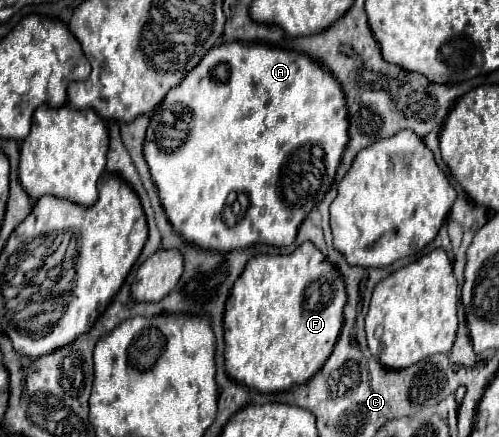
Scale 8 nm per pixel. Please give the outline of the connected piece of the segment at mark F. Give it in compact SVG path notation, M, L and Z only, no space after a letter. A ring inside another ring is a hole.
M311 241L299 245L289 255L255 255L251 259L251 263L247 263L243 275L239 275L239 279L235 281L235 285L231 289L231 295L227 299L227 307L225 307L223 325L225 325L225 369L227 369L227 373L237 383L243 383L243 385L247 385L251 389L257 389L259 393L287 391L293 385L307 383L323 367L323 363L329 359L329 355L331 355L331 351L333 351L333 347L337 343L337 337L339 337L341 327L343 327L343 309L345 309L345 305L347 305L347 291L345 291L343 275L325 259L325 255Z

